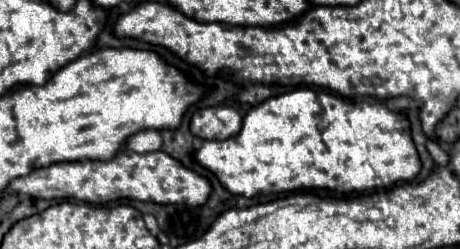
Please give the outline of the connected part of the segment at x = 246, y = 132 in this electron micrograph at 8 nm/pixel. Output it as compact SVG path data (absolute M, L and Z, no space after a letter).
M297 88L255 106L243 118L237 136L227 140L205 140L203 146L193 152L193 160L213 172L231 194L245 198L295 190L335 190L341 194L365 192L389 188L399 180L411 180L421 170L419 154L415 152L405 116L389 110L385 104L339 100L335 94L315 92L311 88Z

